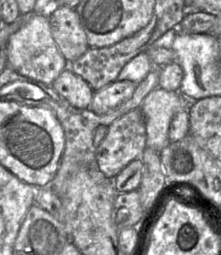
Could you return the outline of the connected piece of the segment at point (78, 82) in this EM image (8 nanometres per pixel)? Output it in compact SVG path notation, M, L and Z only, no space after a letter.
M69 67L61 72L51 86L72 106L79 109L90 107L95 92L82 77L75 74Z

